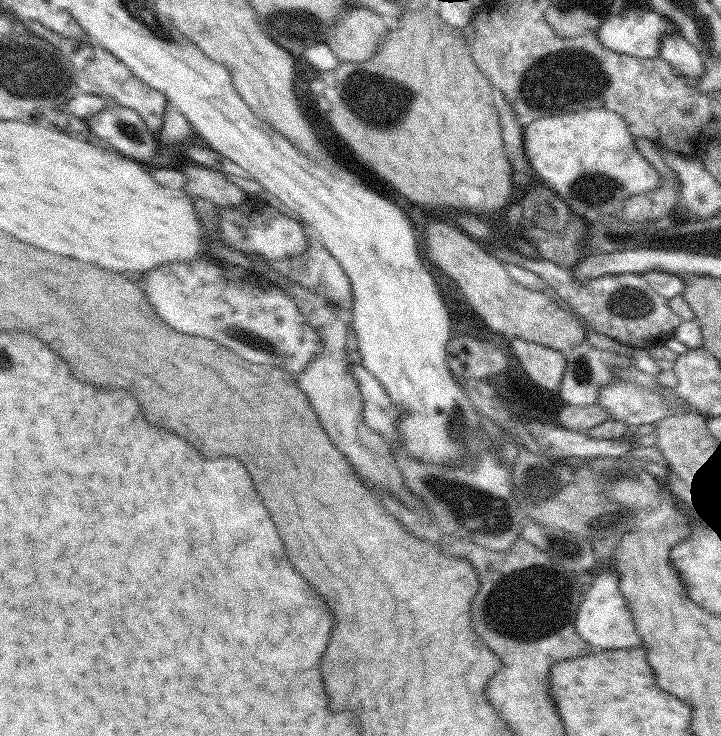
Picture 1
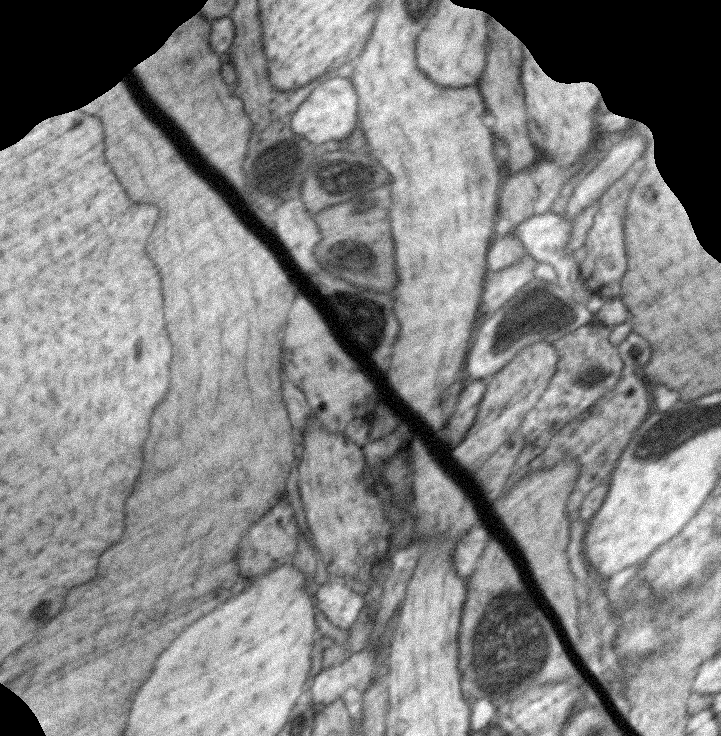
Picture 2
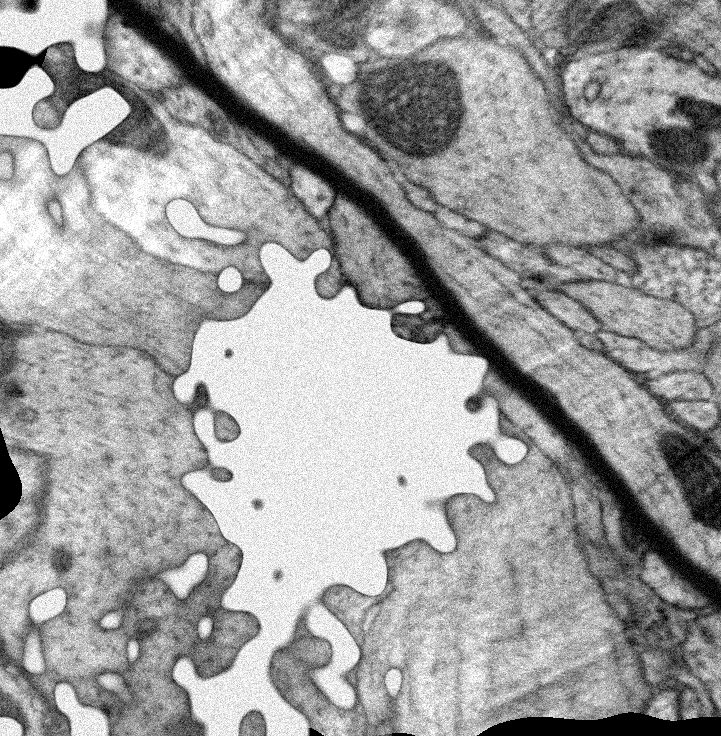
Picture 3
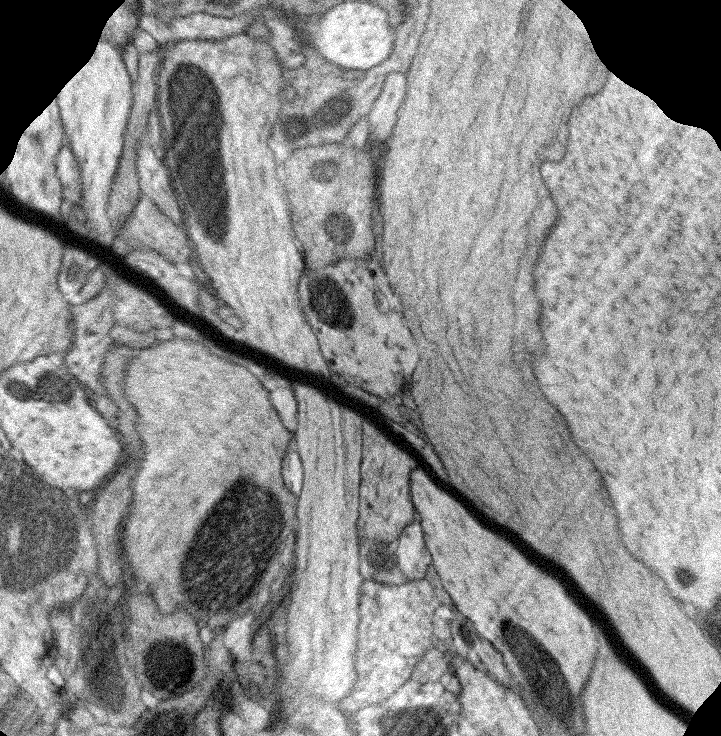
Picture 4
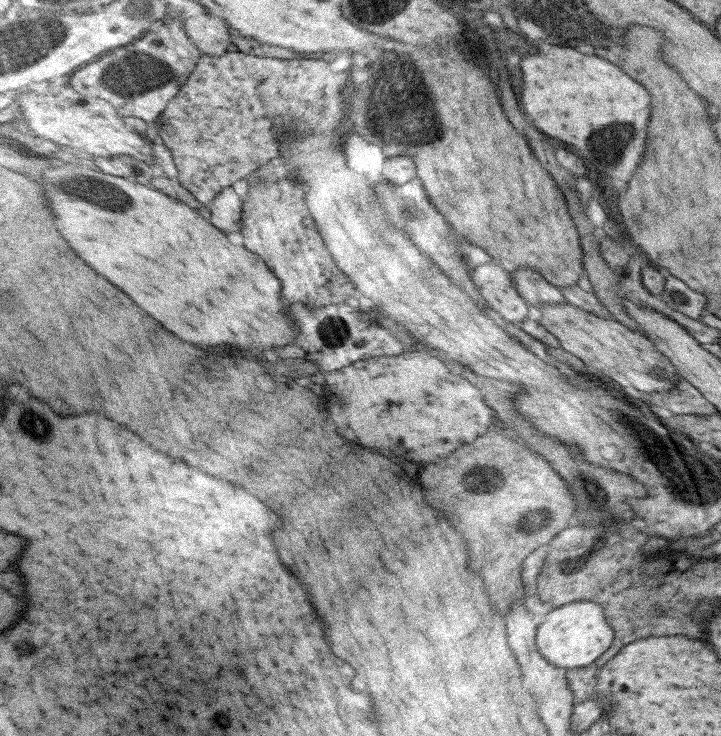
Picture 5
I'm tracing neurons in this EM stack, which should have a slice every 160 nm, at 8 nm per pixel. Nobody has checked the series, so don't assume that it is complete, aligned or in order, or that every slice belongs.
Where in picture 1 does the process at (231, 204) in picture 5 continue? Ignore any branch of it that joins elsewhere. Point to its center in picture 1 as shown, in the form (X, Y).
(261, 229)

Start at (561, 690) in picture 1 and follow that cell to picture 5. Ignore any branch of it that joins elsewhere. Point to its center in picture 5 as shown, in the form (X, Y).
(704, 722)

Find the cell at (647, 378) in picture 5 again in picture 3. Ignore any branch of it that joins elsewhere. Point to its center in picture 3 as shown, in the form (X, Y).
(658, 322)

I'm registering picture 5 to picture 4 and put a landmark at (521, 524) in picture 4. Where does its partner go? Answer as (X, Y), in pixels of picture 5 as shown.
(172, 350)

